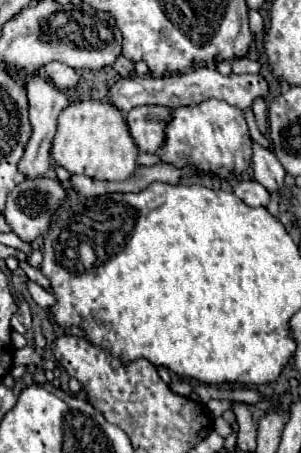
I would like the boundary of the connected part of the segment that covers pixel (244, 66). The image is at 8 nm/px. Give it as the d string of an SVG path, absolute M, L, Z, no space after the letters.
M237 58L231 62L231 66L233 66L235 74L247 74L247 72L259 72L261 70L259 60L249 60L249 58Z

